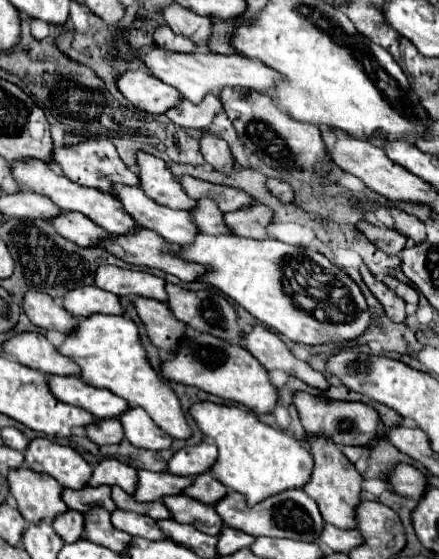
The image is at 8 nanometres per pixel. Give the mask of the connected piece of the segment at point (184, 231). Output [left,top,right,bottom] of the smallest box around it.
[117,187,201,247]

